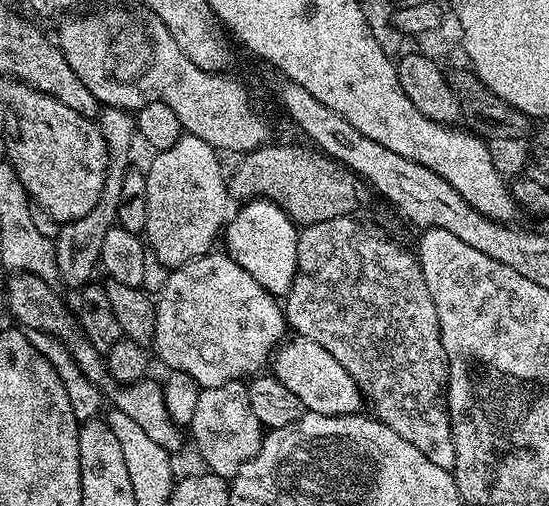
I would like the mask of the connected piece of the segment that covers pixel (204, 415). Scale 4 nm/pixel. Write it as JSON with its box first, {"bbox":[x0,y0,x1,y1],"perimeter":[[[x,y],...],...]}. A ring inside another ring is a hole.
{"bbox":[189,381,265,480],"perimeter":[[[237,381],[200,389],[189,433],[207,465],[204,467],[212,474],[230,480],[239,467],[244,466],[261,448],[265,427],[259,423],[257,416],[253,416],[253,408],[249,408],[247,386]]]}

